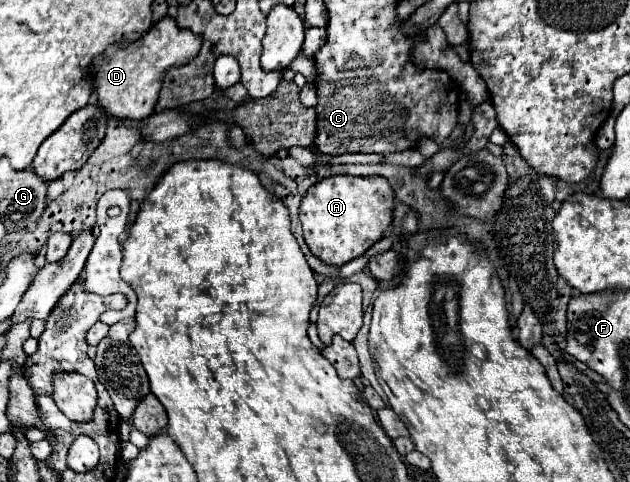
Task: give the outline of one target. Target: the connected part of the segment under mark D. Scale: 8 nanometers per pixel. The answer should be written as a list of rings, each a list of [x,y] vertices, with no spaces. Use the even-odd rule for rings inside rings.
[[[163,16],[139,40],[129,44],[115,44],[103,58],[95,60],[95,94],[97,102],[117,118],[143,120],[153,114],[161,82],[169,68],[183,66],[199,54],[203,36],[189,28],[179,28],[171,16]]]

